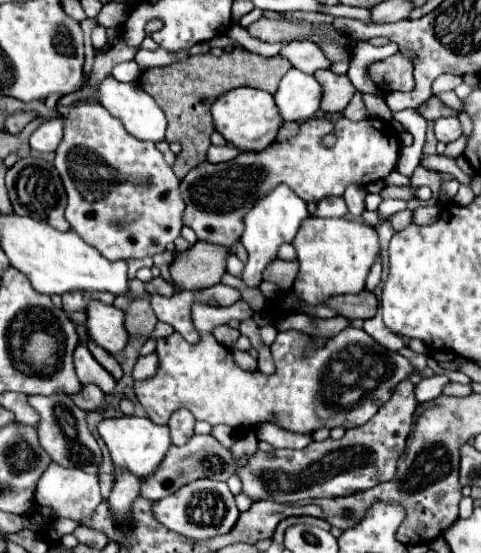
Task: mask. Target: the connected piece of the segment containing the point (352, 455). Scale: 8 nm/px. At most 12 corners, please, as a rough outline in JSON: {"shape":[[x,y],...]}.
{"shape":[[415,386],[341,440],[257,452],[255,500],[349,496],[393,480]]}

